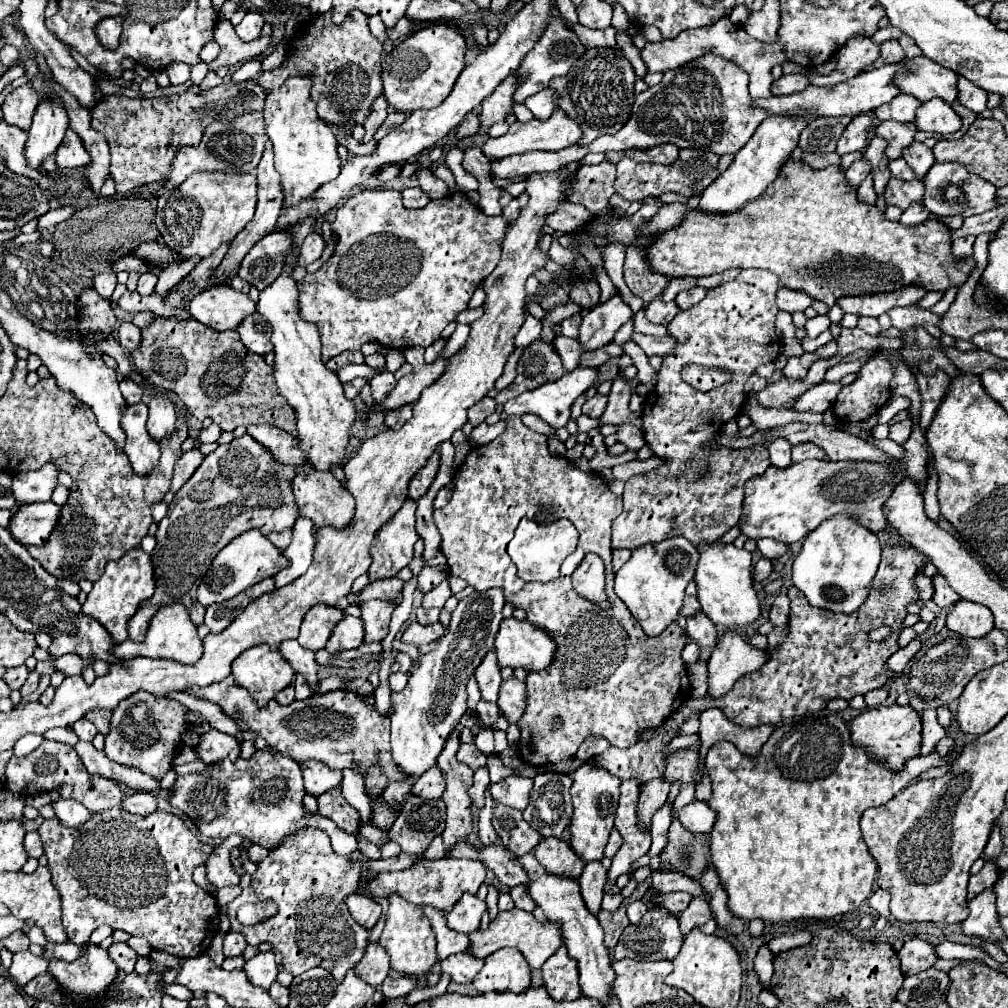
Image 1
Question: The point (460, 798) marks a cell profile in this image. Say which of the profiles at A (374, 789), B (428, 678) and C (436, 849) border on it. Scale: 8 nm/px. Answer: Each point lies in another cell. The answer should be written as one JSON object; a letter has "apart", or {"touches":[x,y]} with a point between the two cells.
{"A":"apart","B":{"touches":[444,743]},"C":{"touches":[443,841]}}

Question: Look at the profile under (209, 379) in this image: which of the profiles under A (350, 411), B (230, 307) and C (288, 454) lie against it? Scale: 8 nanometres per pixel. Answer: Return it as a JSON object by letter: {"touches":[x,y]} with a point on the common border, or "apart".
{"A":{"touches":[285,399]},"B":{"touches":[210,326]},"C":{"touches":[274,426]}}

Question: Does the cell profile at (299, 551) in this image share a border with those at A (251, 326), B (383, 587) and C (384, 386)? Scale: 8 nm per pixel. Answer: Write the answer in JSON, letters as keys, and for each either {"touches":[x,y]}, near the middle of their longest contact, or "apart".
{"A":"apart","B":"apart","C":"apart"}

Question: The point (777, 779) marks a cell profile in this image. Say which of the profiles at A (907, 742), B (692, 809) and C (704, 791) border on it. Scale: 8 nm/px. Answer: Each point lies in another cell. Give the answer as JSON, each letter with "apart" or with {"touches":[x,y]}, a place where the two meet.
{"A":{"touches":[873,755]},"B":{"touches":[715,817]},"C":{"touches":[711,785]}}

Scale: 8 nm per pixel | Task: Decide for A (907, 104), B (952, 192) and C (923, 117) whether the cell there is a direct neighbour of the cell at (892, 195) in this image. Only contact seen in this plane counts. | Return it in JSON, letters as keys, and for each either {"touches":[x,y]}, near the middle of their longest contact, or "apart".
{"A":"apart","B":{"touches":[924,192]},"C":"apart"}

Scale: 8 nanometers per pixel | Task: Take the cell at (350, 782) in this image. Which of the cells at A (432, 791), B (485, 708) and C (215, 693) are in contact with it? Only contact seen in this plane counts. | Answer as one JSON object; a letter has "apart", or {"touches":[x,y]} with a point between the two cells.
{"A":"apart","B":"apart","C":{"touches":[353,771]}}

